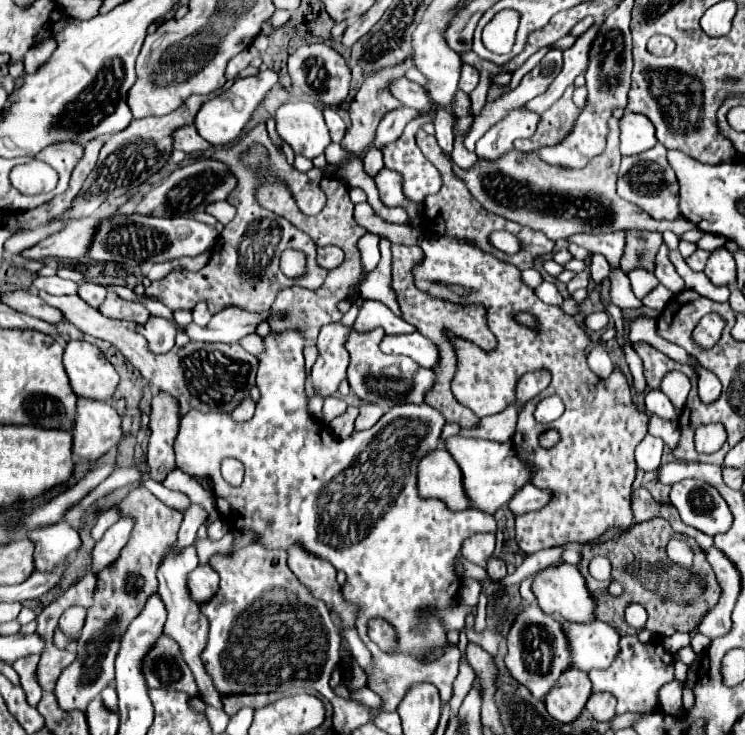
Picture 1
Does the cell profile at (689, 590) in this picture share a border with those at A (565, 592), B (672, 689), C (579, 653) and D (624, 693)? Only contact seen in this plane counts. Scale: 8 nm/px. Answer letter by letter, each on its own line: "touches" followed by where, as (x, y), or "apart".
A: touches (585, 581)
B: apart
C: touches (609, 624)
D: touches (627, 634)

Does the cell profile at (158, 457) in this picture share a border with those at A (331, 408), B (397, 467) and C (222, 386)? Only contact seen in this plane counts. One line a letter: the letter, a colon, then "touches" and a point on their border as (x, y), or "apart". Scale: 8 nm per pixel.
A: apart
B: touches (174, 441)
C: touches (172, 396)

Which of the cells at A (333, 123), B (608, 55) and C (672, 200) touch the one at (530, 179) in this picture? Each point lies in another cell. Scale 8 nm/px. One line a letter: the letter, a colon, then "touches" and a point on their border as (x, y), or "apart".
A: apart
B: touches (575, 168)
C: touches (629, 200)

